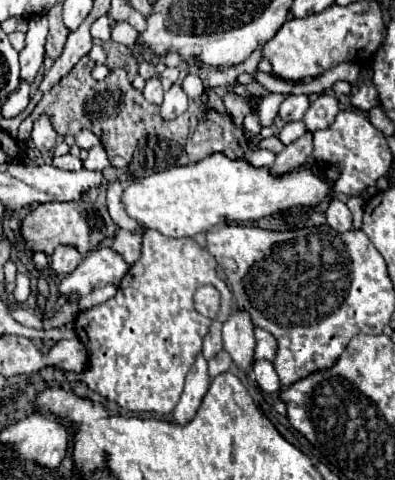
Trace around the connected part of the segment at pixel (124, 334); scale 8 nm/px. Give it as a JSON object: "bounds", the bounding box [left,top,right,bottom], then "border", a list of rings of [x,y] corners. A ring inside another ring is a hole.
{"bounds":[66,229,232,413],"border":[[[146,229],[142,255],[124,275],[118,293],[110,301],[80,313],[74,321],[90,361],[82,373],[66,373],[68,381],[86,383],[122,411],[172,413],[182,395],[186,373],[212,323],[192,303],[196,289],[208,283],[222,295],[218,321],[226,321],[232,311],[232,293],[218,277],[216,259],[192,239],[170,239]]]}

